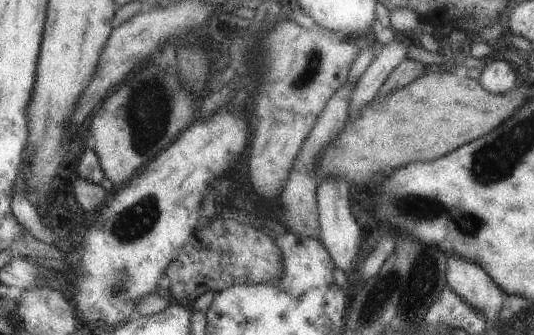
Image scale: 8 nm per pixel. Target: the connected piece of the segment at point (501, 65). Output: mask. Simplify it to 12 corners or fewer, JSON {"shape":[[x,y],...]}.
{"shape":[[486,60],[475,80],[488,94],[506,94],[516,85],[508,61]]}

